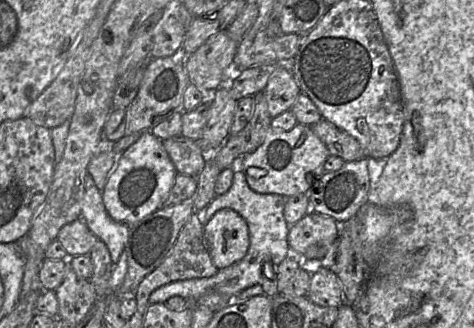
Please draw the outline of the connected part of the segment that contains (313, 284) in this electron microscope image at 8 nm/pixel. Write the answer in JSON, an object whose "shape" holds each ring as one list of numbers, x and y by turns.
{"shape":[[323,266,311,274,307,297,324,307,340,307,345,304,343,287,337,274]]}

